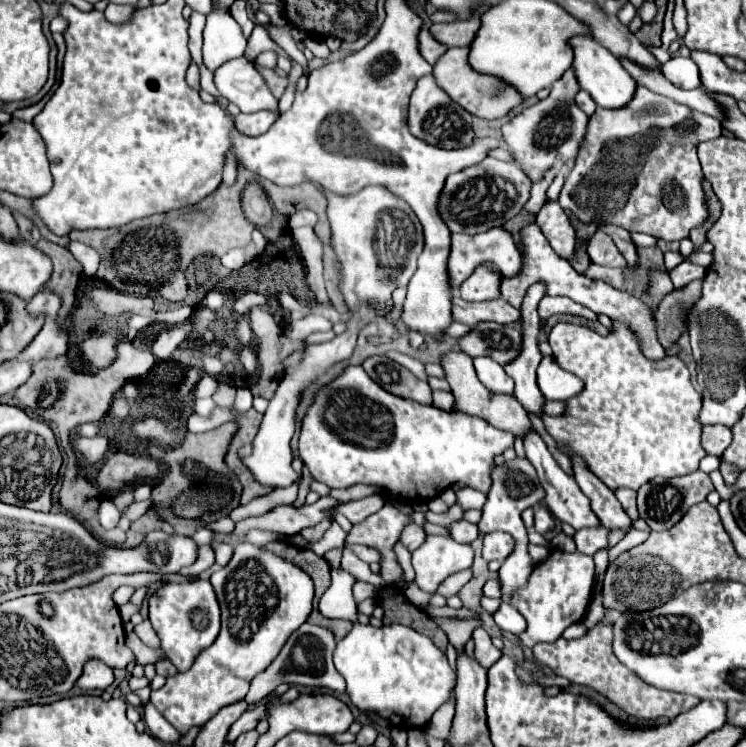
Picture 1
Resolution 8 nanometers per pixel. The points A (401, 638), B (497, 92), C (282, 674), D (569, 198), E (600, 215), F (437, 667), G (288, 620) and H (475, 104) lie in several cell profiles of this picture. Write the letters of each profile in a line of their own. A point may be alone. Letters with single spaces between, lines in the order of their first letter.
A F
B H
C
D E
G

